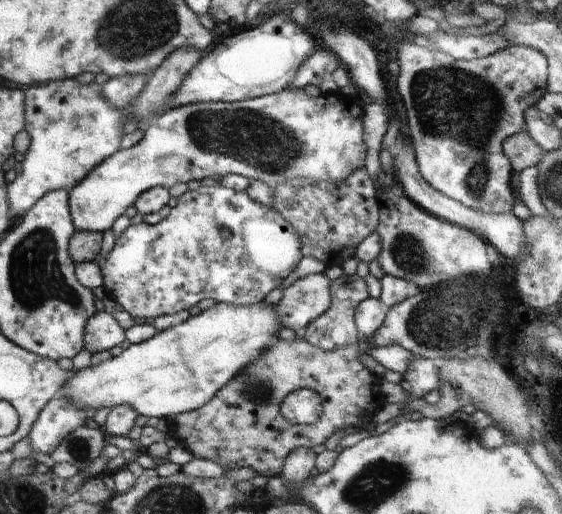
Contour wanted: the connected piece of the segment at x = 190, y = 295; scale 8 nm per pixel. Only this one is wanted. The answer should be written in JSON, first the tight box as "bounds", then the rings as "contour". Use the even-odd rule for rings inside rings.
{"bounds":[92,185,302,319],"contour":[[[216,185],[216,187],[199,187],[195,191],[188,190],[182,193],[182,196],[173,202],[172,211],[165,219],[162,219],[157,225],[147,225],[146,223],[138,223],[138,225],[128,225],[114,243],[113,248],[109,253],[99,261],[92,261],[101,271],[103,286],[111,302],[119,303],[132,318],[139,317],[146,319],[149,317],[158,318],[163,315],[175,314],[188,311],[191,307],[198,305],[203,299],[213,299],[220,305],[256,305],[260,303],[272,289],[280,286],[280,283],[296,269],[298,261],[302,259],[301,241],[298,239],[298,234],[294,231],[294,226],[286,222],[281,213],[272,206],[262,205],[258,201],[253,201],[252,198],[246,194],[246,191],[236,192],[232,189]],[[226,227],[230,231],[228,239],[222,239],[220,229]]]}

